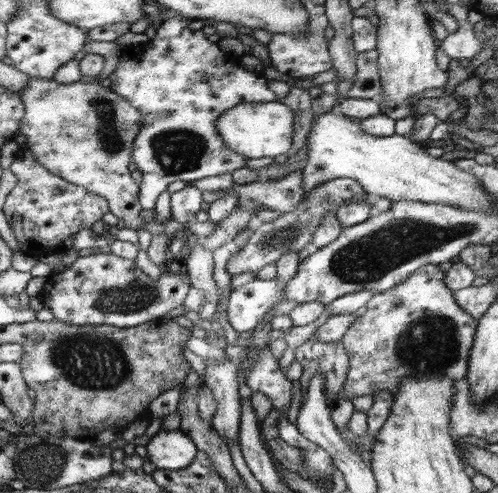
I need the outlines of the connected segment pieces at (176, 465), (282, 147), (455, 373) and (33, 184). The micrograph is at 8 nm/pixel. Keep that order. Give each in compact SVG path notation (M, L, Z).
M160 429L145 447L154 466L174 471L188 467L199 452L195 441L179 429Z
M282 101L238 103L238 106L222 114L215 127L228 150L234 150L236 154L248 159L274 159L286 155L292 149L296 128L295 112Z
M426 264L389 291L372 296L367 302L366 313L358 317L341 338L351 356L342 396L352 401L354 397L374 396L380 391L394 394L406 377L426 379L445 376L454 382L464 379L478 321L464 312L452 295L453 290L446 285L446 272L442 272L437 265Z
M29 149L19 152L10 170L18 183L6 197L3 213L23 252L36 252L38 244L42 252L54 250L54 246L60 246L78 230L93 229L94 222L102 221L102 216L108 212L108 202L102 196L48 172Z

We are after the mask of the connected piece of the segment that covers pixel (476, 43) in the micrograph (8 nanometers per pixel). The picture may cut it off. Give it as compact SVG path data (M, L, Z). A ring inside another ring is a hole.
M447 3L448 12L453 13L458 18L459 29L450 33L443 41L440 41L440 48L451 58L460 60L472 60L475 54L481 49L480 41L474 35L473 25L468 21L469 9L460 4Z

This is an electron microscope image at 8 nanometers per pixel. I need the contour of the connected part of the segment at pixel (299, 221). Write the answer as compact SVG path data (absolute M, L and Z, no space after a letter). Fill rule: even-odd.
M336 178L320 184L292 212L281 214L272 222L264 222L258 229L252 231L246 245L242 249L233 250L231 258L226 263L226 271L232 277L241 272L257 273L265 266L275 264L288 252L302 251L314 238L315 232L323 222L323 216L328 211L336 212L339 206L348 202L374 203L374 199L372 197L369 199L363 186L353 179Z

